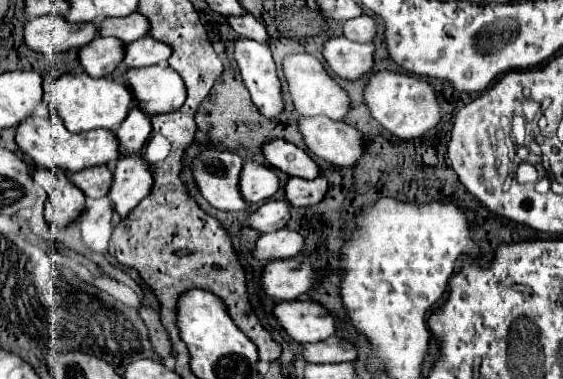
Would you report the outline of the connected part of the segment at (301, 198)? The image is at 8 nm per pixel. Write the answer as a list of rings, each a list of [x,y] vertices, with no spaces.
[[[319,176],[315,180],[289,178],[289,182],[285,184],[285,196],[291,206],[315,206],[325,198],[327,190],[329,186],[325,176]]]

